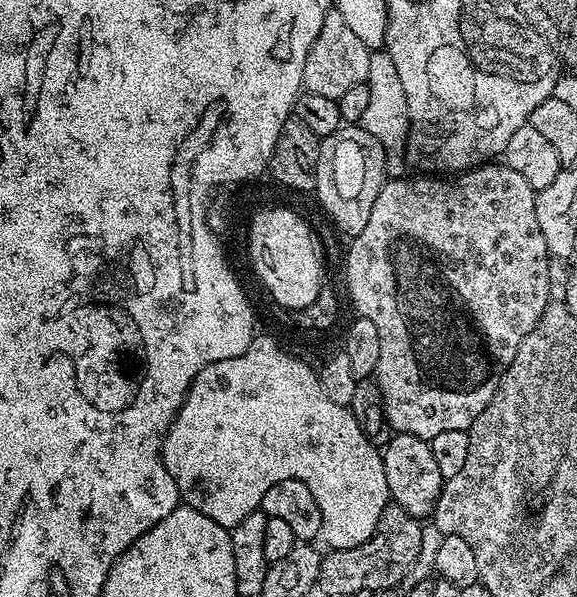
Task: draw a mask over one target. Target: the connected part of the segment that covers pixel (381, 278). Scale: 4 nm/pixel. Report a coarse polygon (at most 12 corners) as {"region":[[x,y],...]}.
{"region":[[383,183],[345,277],[387,423],[471,429],[541,320],[536,191]]}

